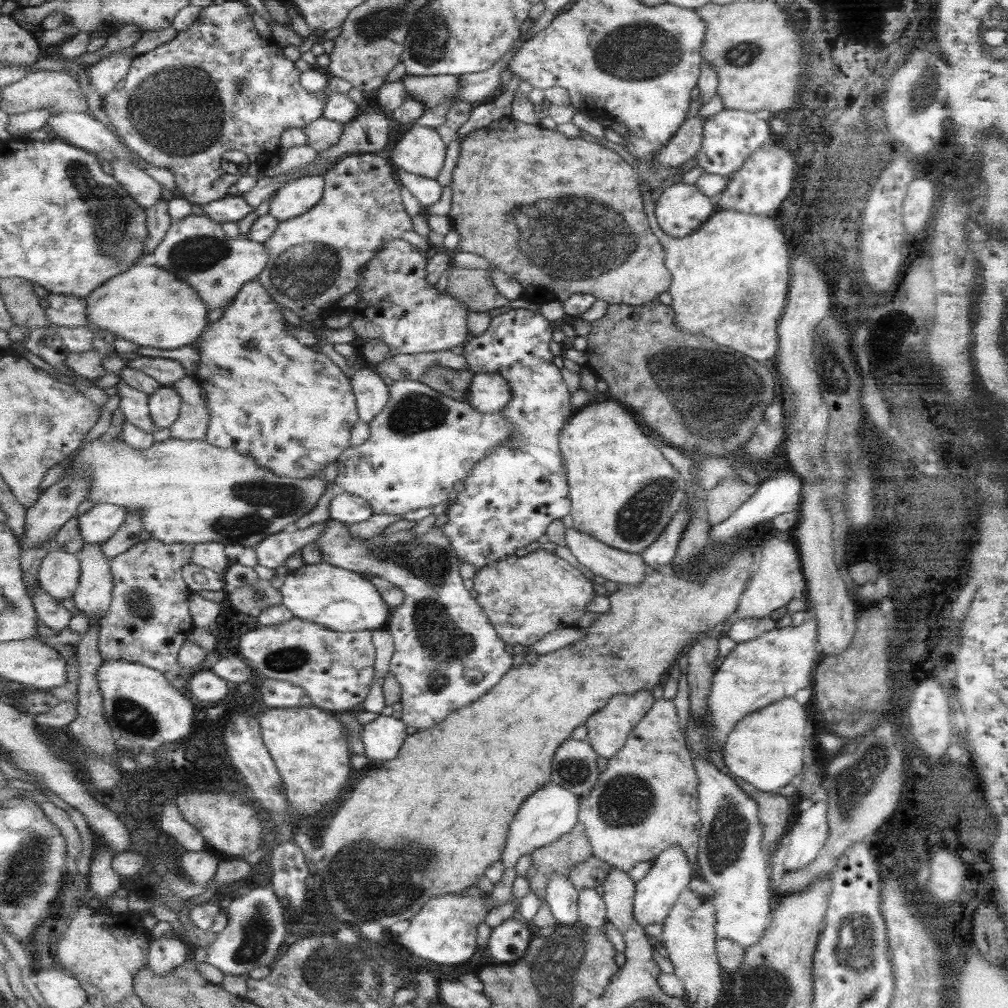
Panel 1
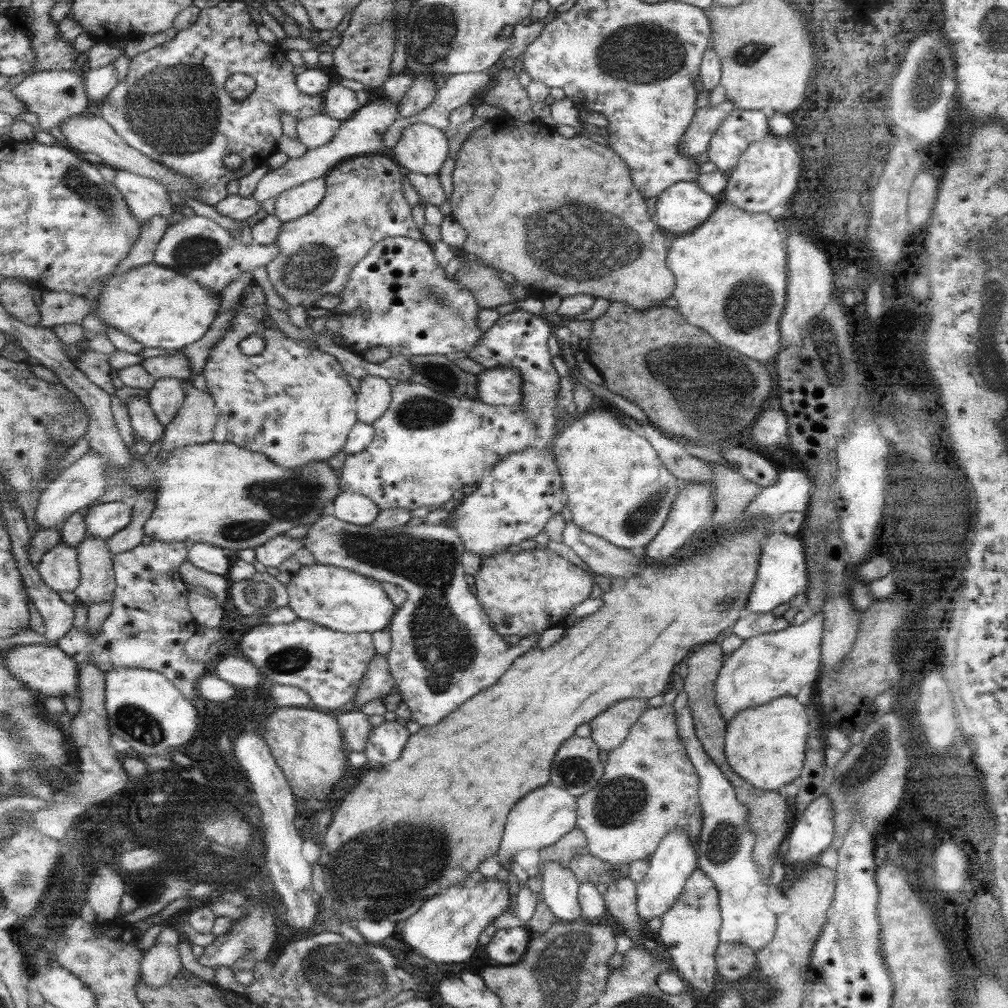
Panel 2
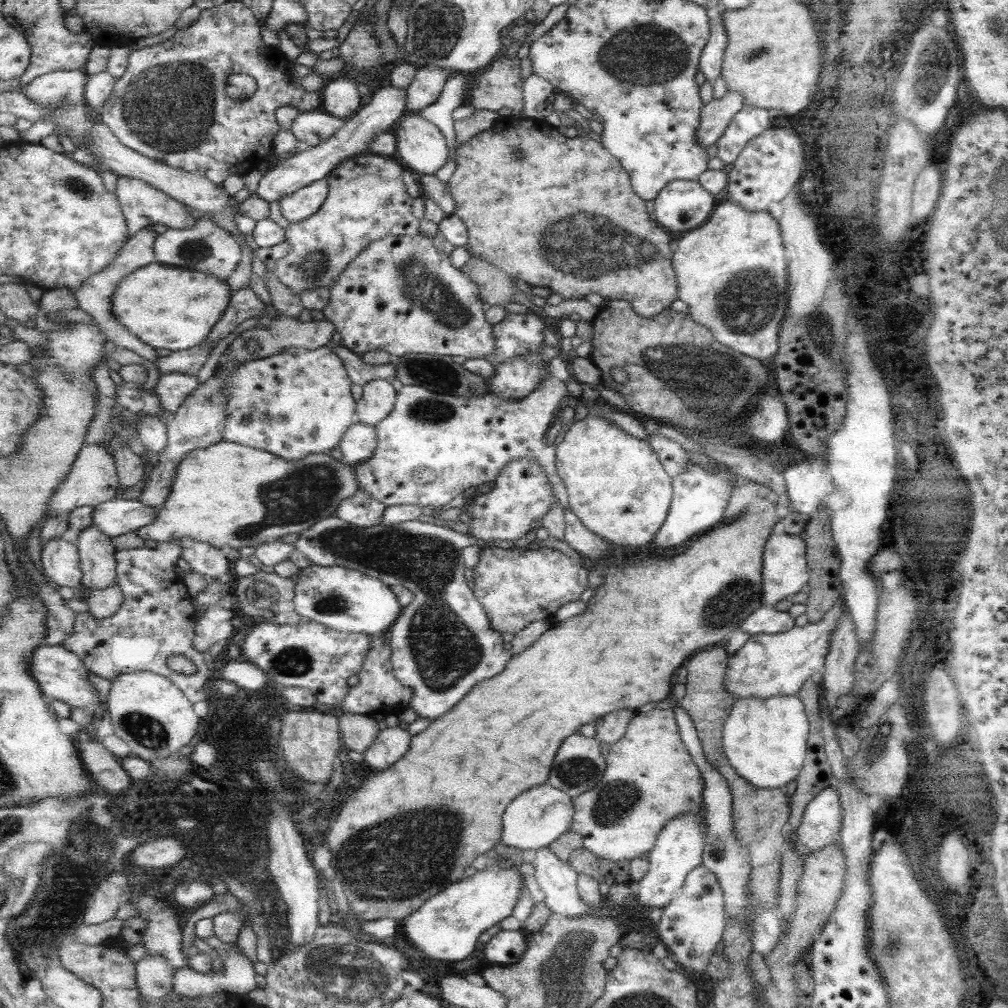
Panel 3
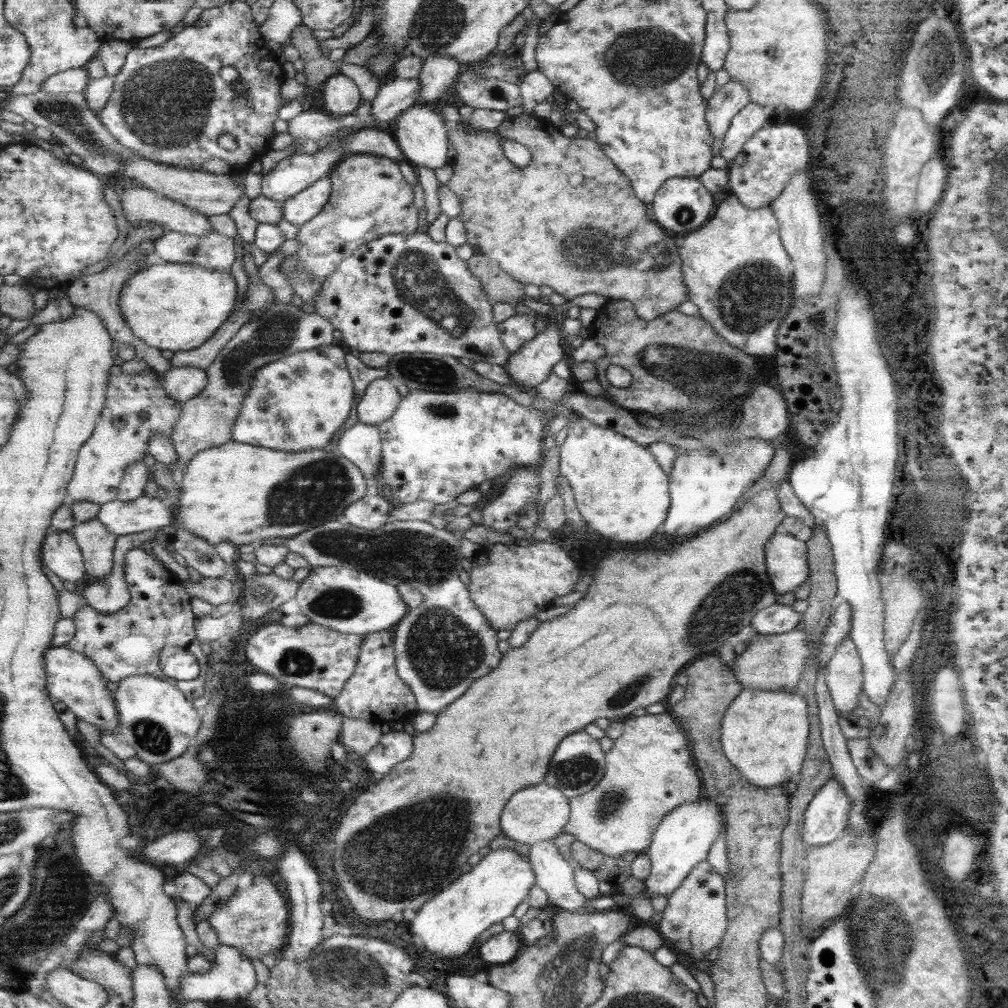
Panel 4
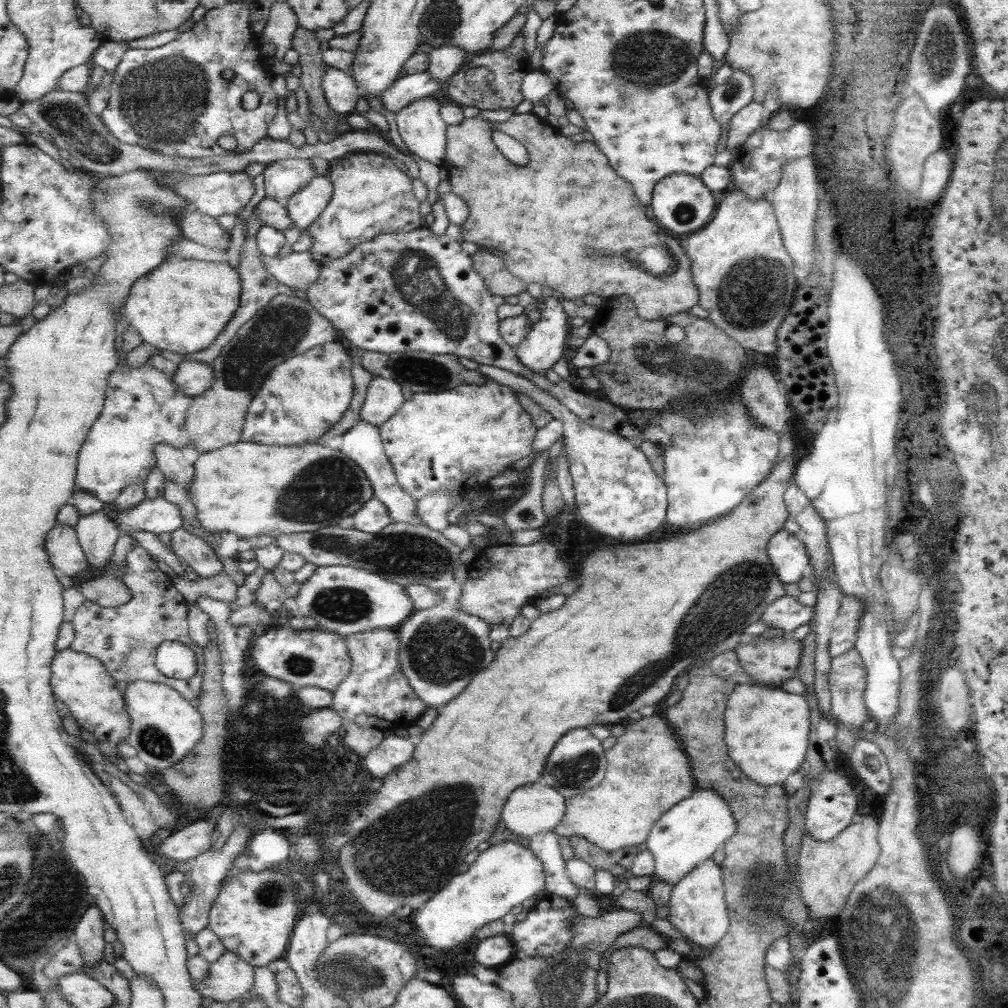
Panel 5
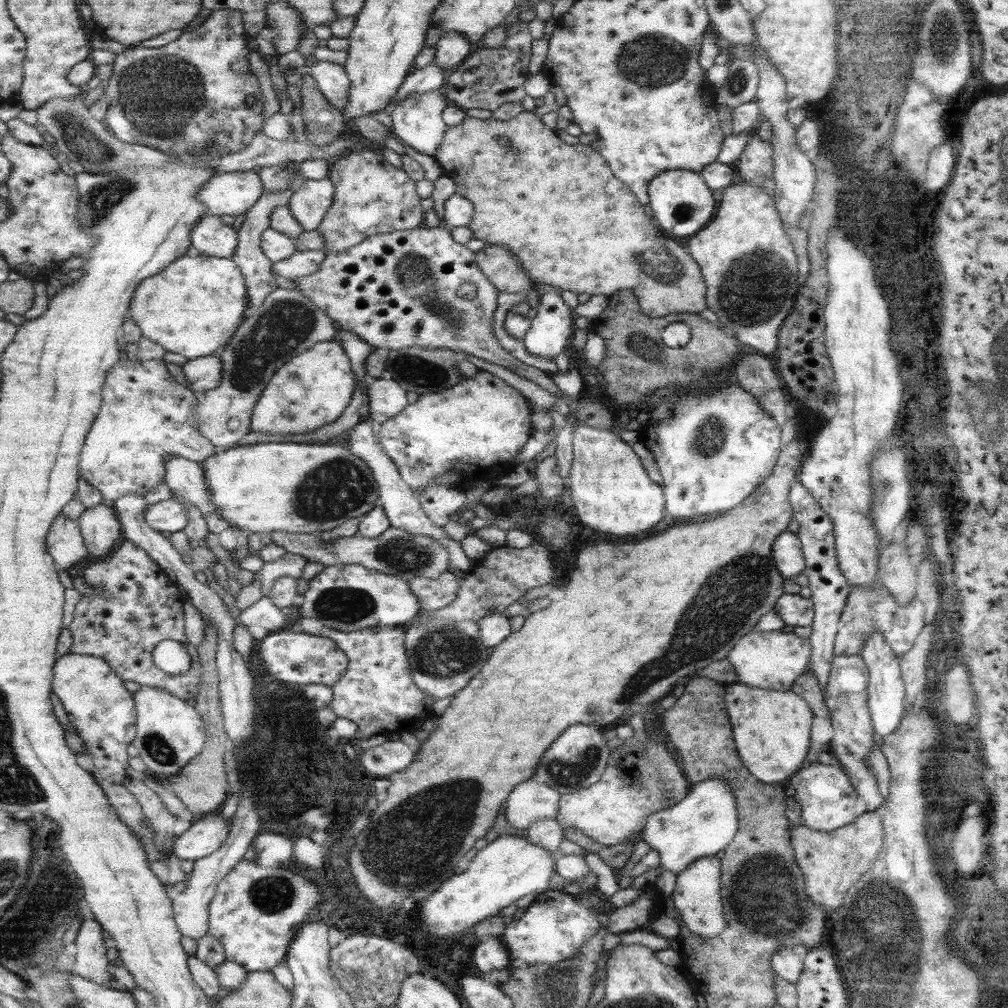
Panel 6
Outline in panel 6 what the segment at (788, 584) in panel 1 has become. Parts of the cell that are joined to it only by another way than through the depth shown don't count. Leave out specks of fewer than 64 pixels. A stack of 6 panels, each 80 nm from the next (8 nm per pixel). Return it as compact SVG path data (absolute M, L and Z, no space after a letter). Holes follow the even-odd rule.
M786 530L780 532L771 545L771 556L782 578L795 578L804 572L804 558L799 539Z

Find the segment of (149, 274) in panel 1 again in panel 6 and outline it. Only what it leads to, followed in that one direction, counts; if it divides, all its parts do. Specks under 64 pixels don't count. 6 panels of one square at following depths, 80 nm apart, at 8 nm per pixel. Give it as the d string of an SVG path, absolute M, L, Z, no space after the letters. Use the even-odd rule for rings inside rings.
M195 252L181 255L167 268L155 276L149 275L137 287L129 318L133 319L146 336L168 350L187 359L213 355L216 350L227 346L245 322L249 310L248 286L237 263L229 257L215 257Z

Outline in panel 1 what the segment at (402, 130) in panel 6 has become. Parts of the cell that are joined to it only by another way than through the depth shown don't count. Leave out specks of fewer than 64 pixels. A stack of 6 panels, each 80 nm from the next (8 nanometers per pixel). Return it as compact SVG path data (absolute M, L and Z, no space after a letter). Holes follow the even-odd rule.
M417 124L406 129L403 137L401 137L400 141L397 141L392 150L390 159L394 166L405 170L405 172L438 179L444 169L447 153L448 143L441 140L441 134L435 128Z

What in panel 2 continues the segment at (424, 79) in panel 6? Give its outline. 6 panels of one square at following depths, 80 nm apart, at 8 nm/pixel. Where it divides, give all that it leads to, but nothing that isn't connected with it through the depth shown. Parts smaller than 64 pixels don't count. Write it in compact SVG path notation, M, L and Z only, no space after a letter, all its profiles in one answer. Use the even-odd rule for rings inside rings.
M384 94L375 101L362 106L351 118L341 122L335 138L319 148L310 148L305 156L288 160L277 160L277 166L269 171L259 182L251 197L259 203L277 199L285 190L291 190L305 182L326 177L339 164L357 155L377 155L384 153L384 133L400 117L399 102L390 100Z

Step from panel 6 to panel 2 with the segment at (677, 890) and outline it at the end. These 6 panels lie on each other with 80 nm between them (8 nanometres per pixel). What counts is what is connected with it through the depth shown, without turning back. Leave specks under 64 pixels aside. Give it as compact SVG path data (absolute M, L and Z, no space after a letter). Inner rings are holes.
M696 868L676 904L661 919L662 926L656 938L664 943L664 951L673 962L672 968L693 992L697 992L697 998L705 1000L715 990L715 954L721 943L720 908L713 882Z

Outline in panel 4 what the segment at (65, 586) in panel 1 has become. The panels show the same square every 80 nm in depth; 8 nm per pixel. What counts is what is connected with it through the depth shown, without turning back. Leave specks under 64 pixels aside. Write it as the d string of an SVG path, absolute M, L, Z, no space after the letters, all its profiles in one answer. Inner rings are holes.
M67 531L50 532L46 536L42 560L51 573L69 582L81 580L87 572L81 547Z

